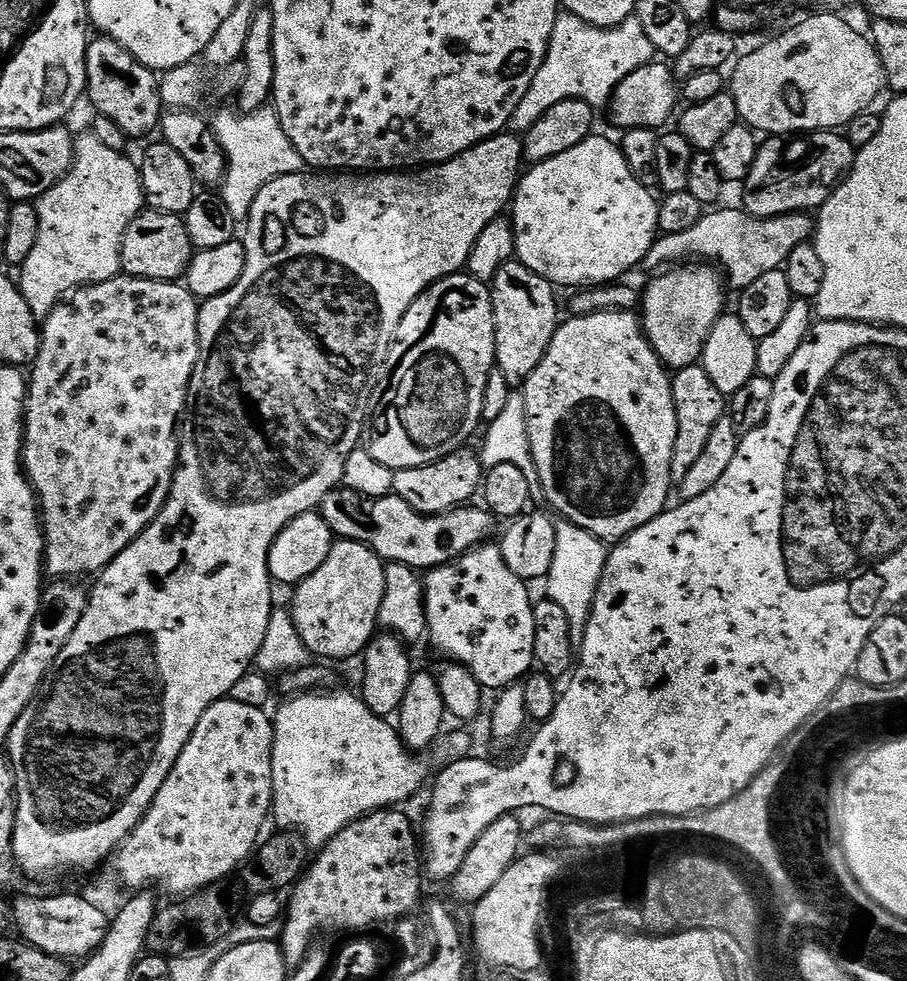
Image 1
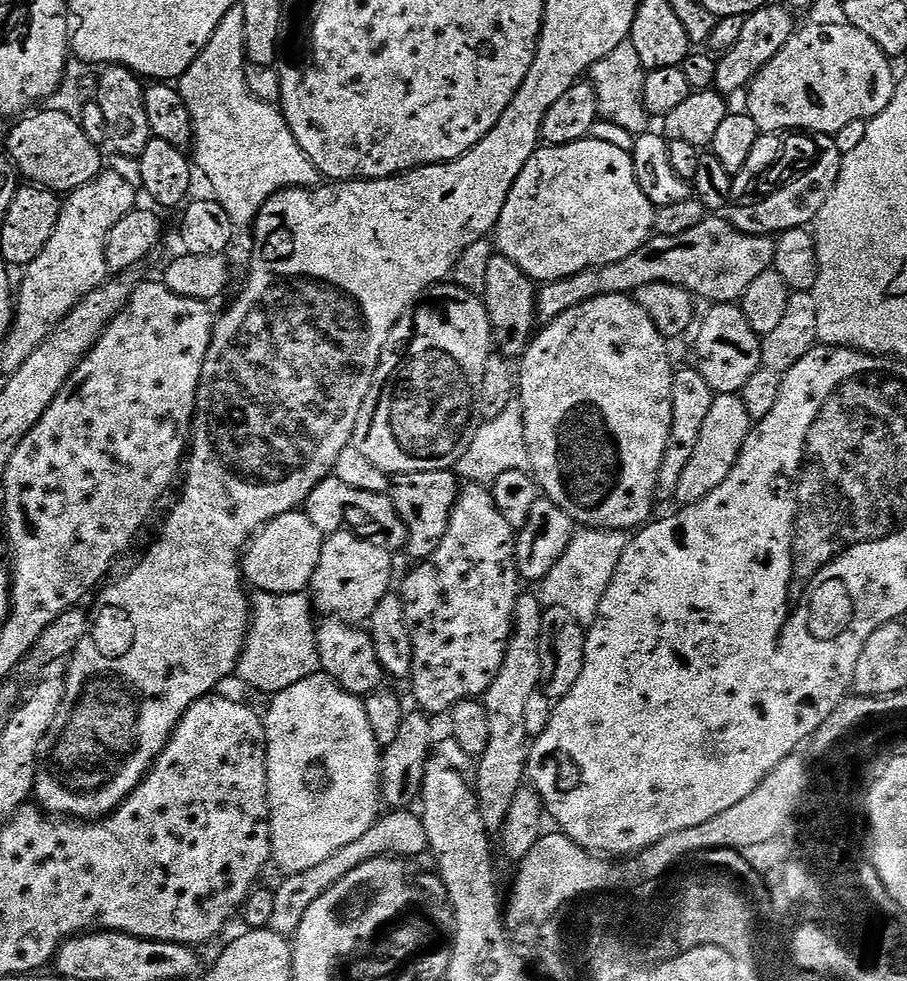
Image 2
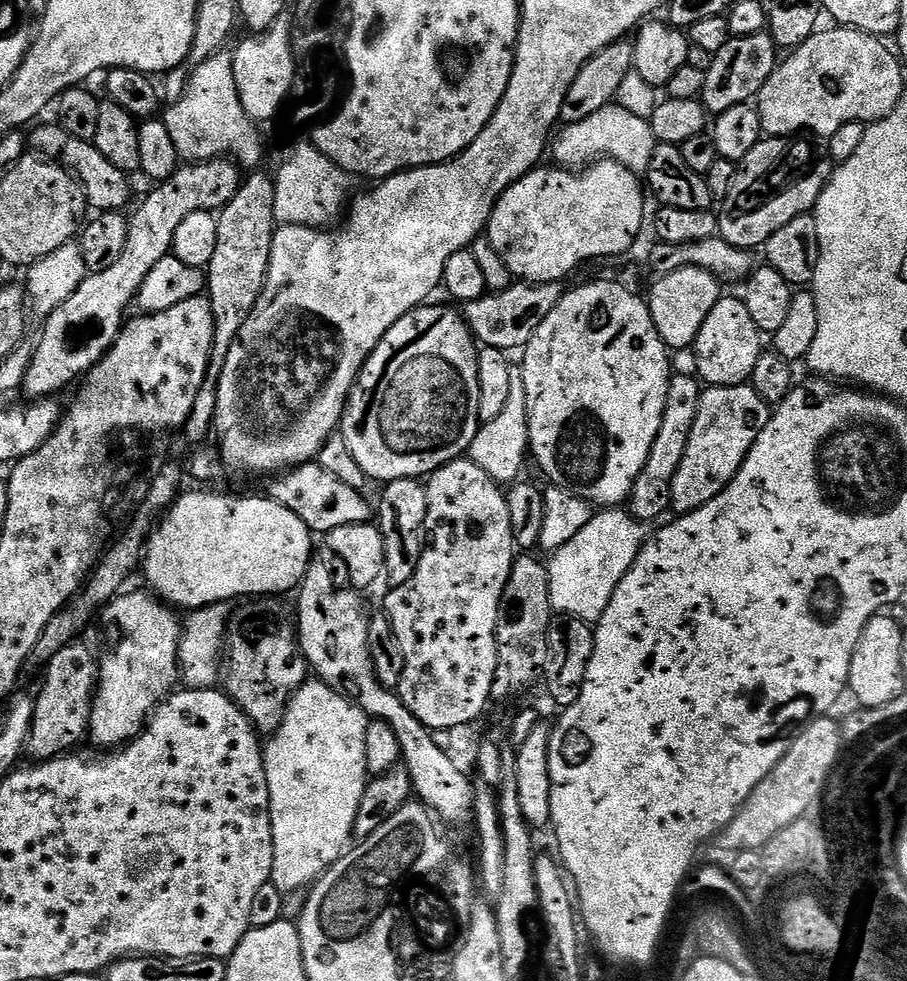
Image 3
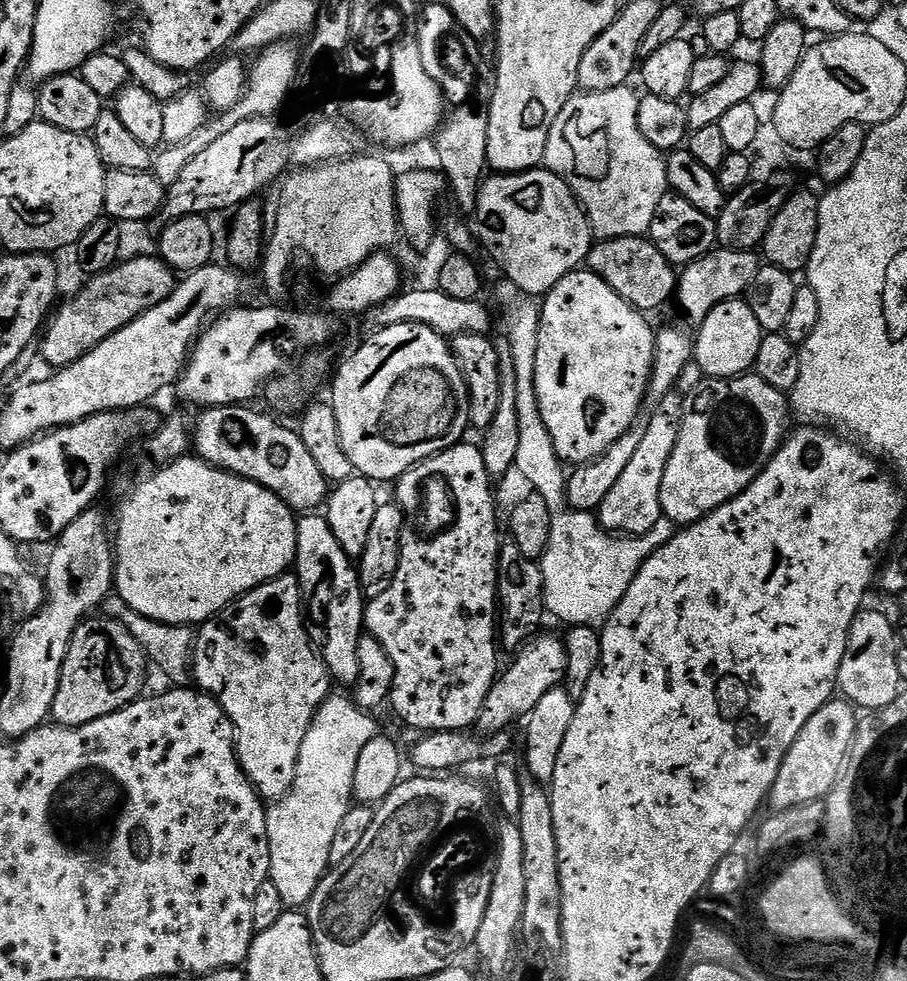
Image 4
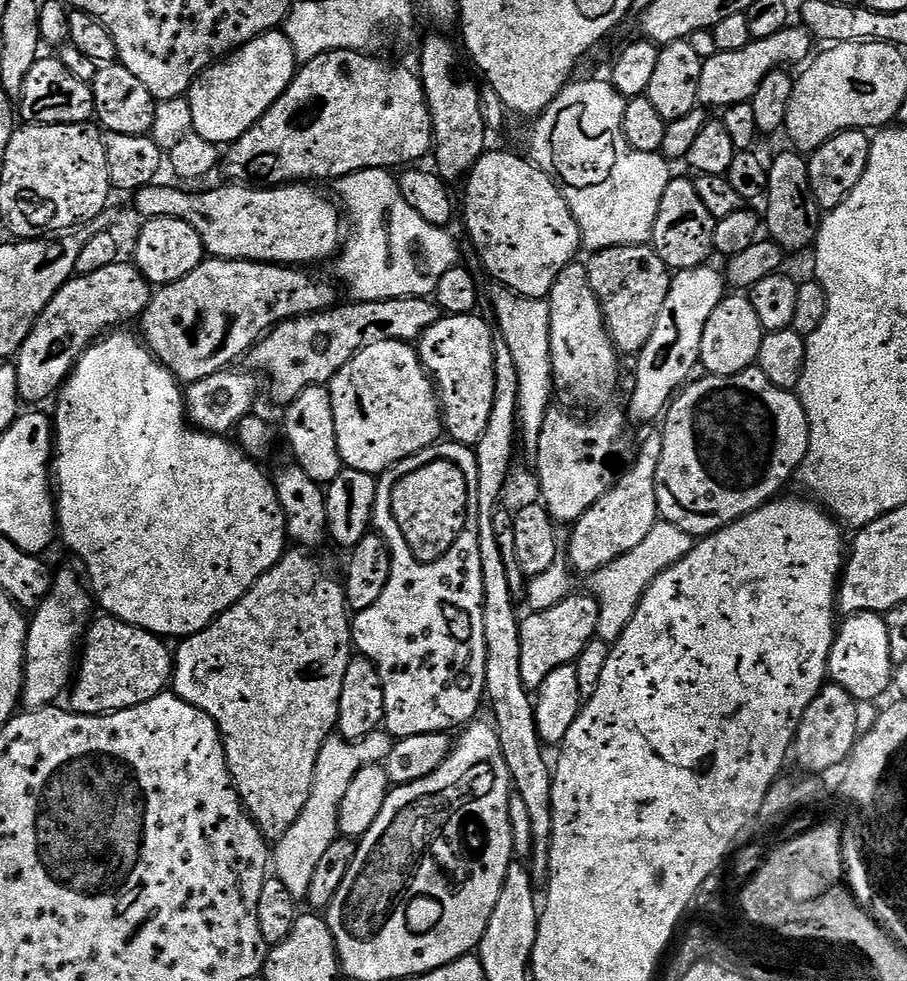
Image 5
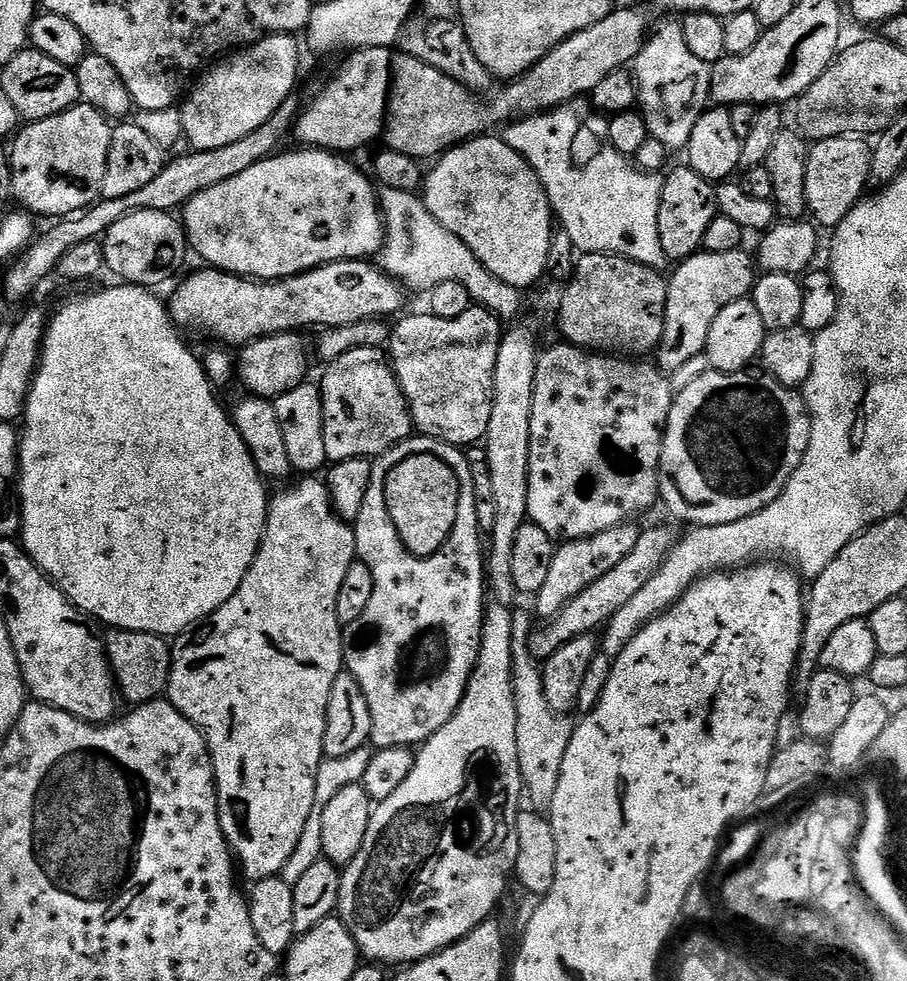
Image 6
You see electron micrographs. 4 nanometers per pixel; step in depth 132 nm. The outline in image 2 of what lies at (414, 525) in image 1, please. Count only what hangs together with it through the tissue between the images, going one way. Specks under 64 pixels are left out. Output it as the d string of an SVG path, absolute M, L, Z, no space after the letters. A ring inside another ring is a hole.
M334 474L327 476L322 482L318 482L318 486L314 486L314 490L310 490L302 511L310 518L310 522L314 522L316 529L325 534L341 531L347 526L355 536L360 536L363 540L382 538L383 543L392 550L403 549L408 539L408 532L396 512L391 495L354 490L354 486L346 486L346 482L342 482Z

